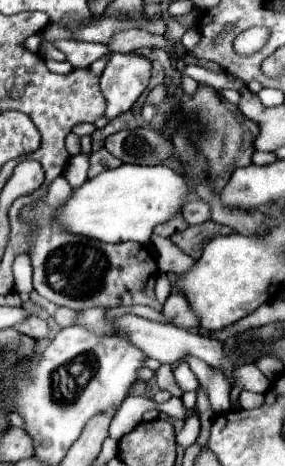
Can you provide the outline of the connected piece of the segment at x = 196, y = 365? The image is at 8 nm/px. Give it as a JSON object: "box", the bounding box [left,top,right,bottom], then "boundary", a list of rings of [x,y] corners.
{"box":[186,356,231,414],"boundary":[[[186,356],[186,362],[189,362],[193,374],[197,376],[199,386],[207,392],[213,410],[215,410],[217,414],[229,412],[229,410],[231,410],[231,408],[229,408],[231,380],[229,380],[223,372],[211,368],[209,364],[205,364],[205,362],[201,362],[201,360],[197,360],[197,358],[193,356]]]}

